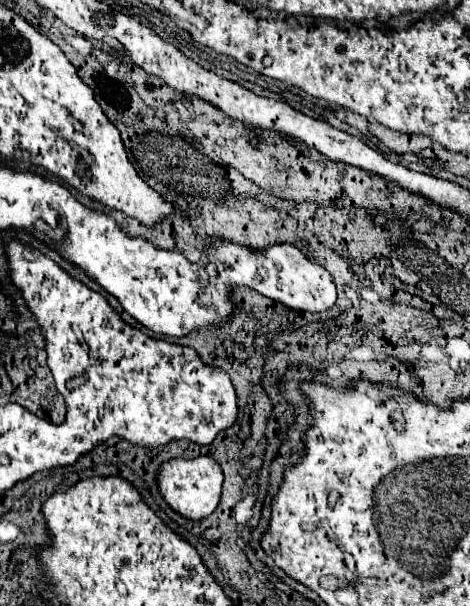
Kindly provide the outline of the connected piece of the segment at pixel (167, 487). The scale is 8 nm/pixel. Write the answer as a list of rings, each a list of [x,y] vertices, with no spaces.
[[[199,456],[193,460],[169,460],[161,466],[159,470],[159,490],[163,494],[163,498],[167,500],[167,504],[177,510],[179,514],[191,518],[191,520],[201,520],[205,516],[209,516],[219,502],[219,494],[221,494],[221,484],[223,484],[223,474],[219,464],[209,458],[209,456]]]

